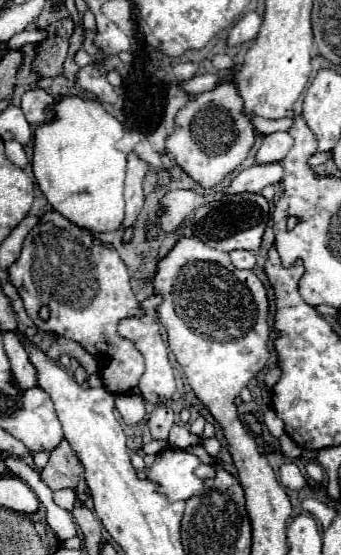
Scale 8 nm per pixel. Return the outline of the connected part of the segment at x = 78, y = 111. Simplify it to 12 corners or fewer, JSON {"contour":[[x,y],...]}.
{"contour":[[60,95],[34,129],[42,195],[92,233],[124,221],[122,123]]}

